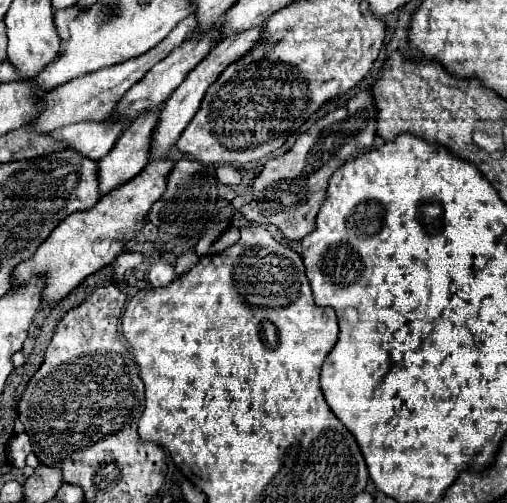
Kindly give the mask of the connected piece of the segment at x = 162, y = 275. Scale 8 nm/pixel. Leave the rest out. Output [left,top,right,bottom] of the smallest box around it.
[149,259,175,287]

